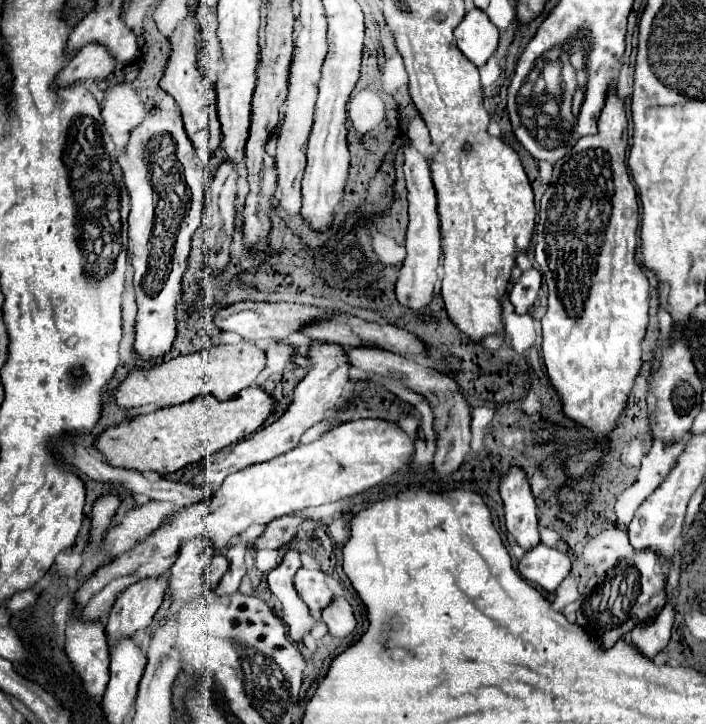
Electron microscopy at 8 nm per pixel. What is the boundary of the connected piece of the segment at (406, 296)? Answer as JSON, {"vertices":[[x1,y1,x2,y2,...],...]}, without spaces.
{"vertices":[[412,146,406,148,404,152,404,174,406,174,406,186,408,186,408,214,410,214,410,224,406,232,406,250,408,256,402,262,400,268,400,278,396,282,396,296,398,302,412,308,420,310,426,304,430,304,434,286,438,280,436,268,438,268,438,256,440,256,440,220,436,212,436,190,430,178,430,168,426,158]]}

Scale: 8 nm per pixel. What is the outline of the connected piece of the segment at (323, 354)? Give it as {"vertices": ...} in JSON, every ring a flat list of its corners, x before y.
{"vertices":[[310,342,308,346,308,358,310,358,310,372,298,382,296,390,294,390,294,402,290,404,290,408,272,424,260,428,258,432,252,434,252,438,244,438,240,440,232,452,222,460,222,462,212,462,208,464,194,480,194,486,206,486,206,484,214,484,220,486,224,482,226,476,248,468,252,464,260,464,266,462,270,458,276,458,278,454,284,454,288,450,292,450,294,446,298,446,300,436,312,428,316,422,324,420,328,410,336,408,338,400,344,396,346,384,350,382,350,362,346,358,346,348,342,344,328,344,328,342]]}

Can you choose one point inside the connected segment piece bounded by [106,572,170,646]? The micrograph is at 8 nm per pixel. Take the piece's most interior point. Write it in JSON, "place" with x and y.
{"place":[135,607]}

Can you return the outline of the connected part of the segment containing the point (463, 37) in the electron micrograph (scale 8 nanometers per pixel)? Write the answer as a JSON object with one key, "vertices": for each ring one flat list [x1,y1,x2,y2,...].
{"vertices":[[478,8,466,14,466,18,454,30,454,38,462,54,470,58,470,62,478,68,482,68,488,62,488,58,496,52,498,46,496,26,488,20,484,12,478,12]]}

